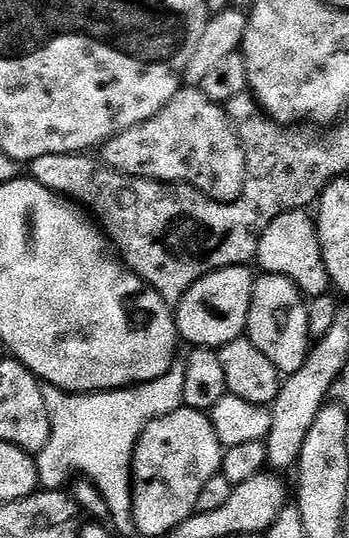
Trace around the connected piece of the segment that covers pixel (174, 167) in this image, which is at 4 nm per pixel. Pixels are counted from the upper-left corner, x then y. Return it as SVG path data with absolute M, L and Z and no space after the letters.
M184 85L157 116L103 143L101 161L130 178L191 186L215 202L238 200L247 179L245 152L226 109L209 100L197 86L189 85Z

